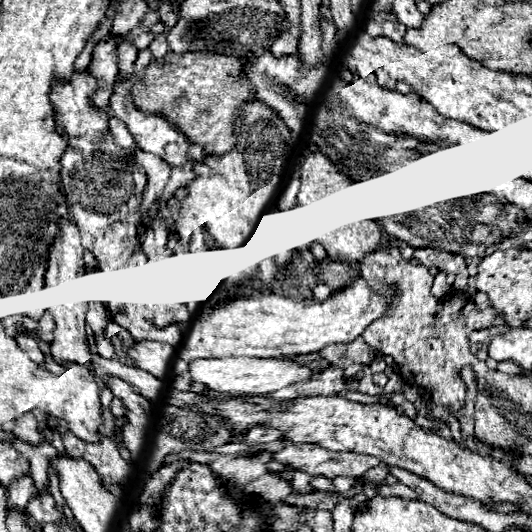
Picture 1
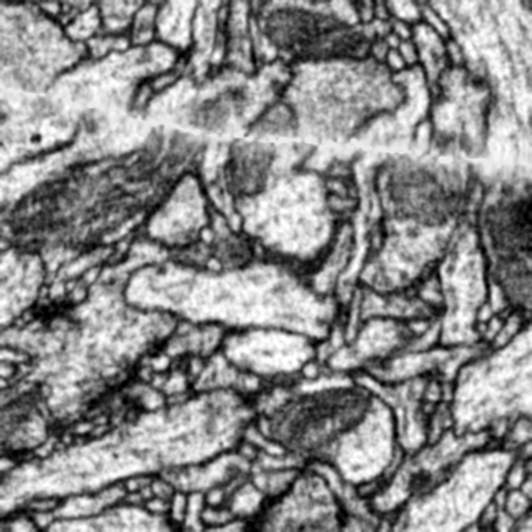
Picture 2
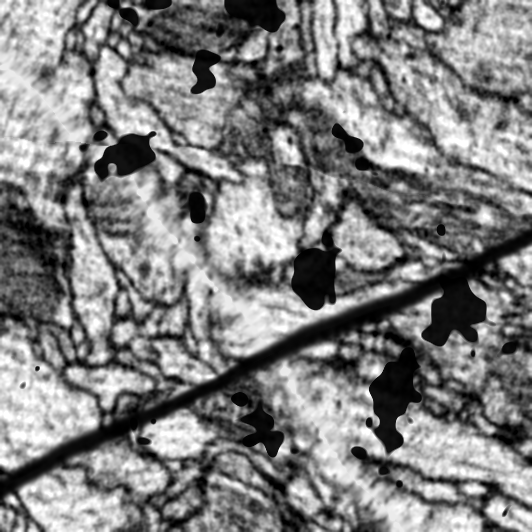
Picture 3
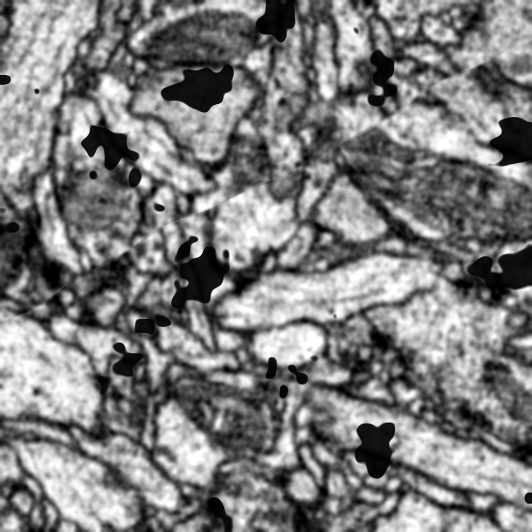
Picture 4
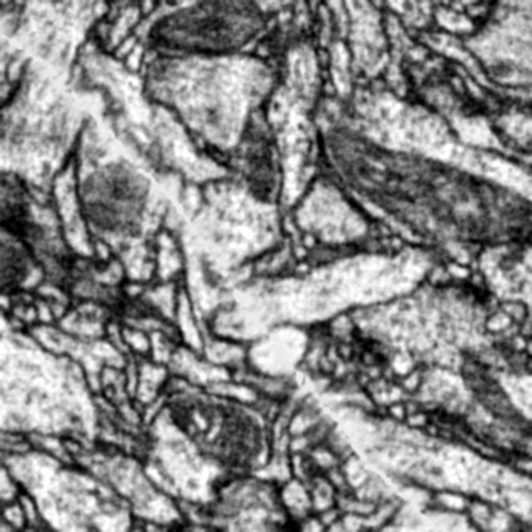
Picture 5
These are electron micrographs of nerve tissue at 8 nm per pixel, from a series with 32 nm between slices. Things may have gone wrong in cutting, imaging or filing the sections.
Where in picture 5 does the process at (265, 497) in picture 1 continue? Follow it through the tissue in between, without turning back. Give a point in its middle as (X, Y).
(298, 504)

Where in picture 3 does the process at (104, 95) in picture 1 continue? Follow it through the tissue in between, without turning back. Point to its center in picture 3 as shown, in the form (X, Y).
(95, 31)

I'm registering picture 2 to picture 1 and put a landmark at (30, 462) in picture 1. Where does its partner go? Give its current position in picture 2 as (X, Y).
(528, 458)

